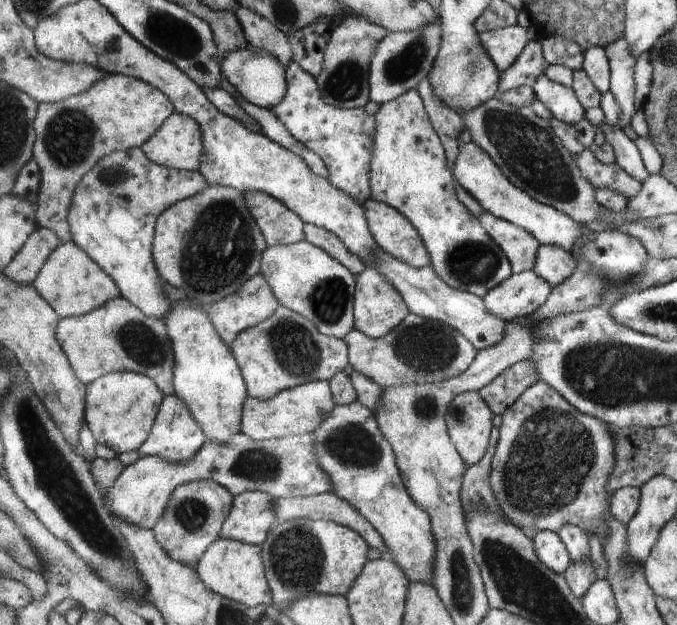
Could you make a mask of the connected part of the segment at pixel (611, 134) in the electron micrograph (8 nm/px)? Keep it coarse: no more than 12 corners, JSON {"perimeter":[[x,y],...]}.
{"perimeter":[[598,125],[615,164],[642,183],[646,172],[635,145],[621,128]]}

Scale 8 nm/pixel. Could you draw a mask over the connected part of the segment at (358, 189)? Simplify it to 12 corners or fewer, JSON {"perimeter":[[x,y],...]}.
{"perimeter":[[299,63],[271,109],[361,206],[377,119],[323,98]]}

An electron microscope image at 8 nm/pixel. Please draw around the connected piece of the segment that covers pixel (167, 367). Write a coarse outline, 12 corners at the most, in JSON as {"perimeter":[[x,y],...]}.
{"perimeter":[[125,297],[60,320],[78,379],[150,376],[175,394],[166,322]]}

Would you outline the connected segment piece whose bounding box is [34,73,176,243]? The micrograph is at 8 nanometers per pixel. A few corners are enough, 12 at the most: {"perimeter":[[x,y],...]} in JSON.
{"perimeter":[[108,74],[41,103],[39,227],[73,241],[82,178],[176,112],[143,79]]}

